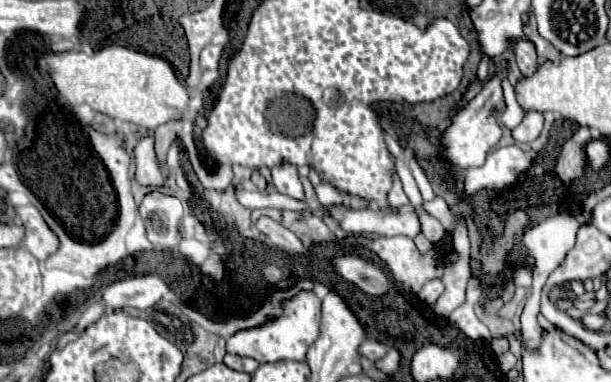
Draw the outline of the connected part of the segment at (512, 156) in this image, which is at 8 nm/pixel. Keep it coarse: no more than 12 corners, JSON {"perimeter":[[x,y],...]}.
{"perimeter":[[517,145],[493,149],[465,171],[461,201],[503,189],[531,159]]}

